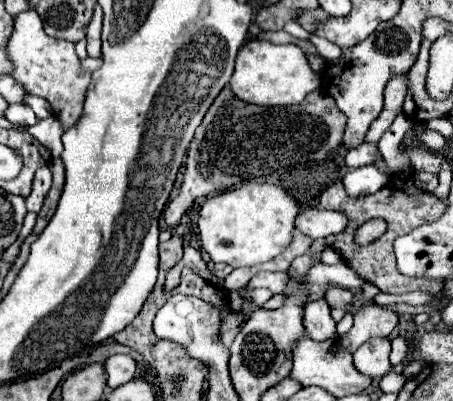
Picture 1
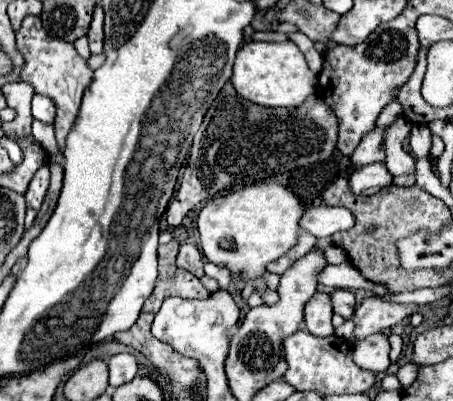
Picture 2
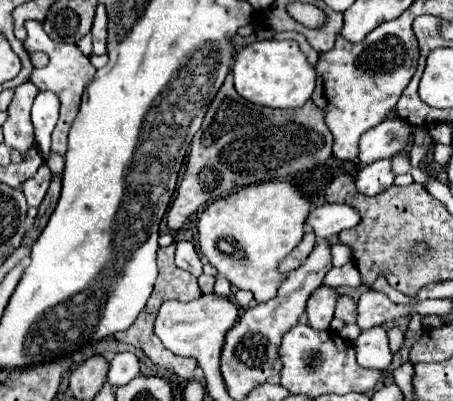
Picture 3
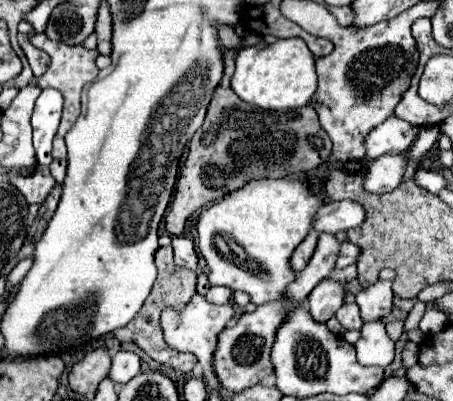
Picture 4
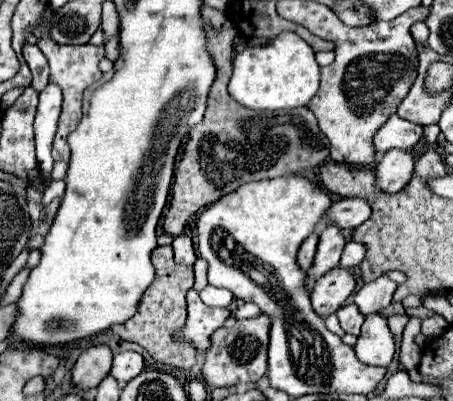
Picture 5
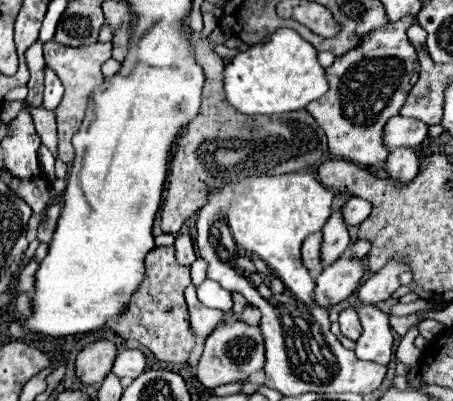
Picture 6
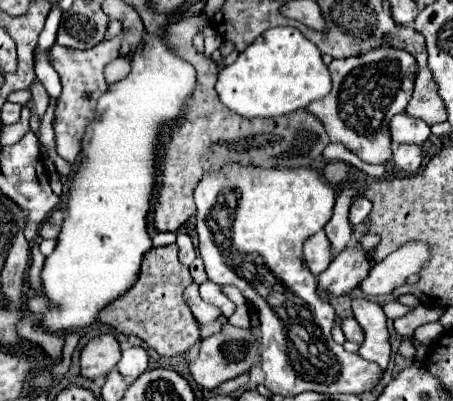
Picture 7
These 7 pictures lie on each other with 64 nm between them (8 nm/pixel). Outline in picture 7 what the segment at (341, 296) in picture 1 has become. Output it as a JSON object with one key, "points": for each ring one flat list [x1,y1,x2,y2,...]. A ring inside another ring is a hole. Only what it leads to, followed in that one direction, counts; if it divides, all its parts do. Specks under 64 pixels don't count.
{"points":[[344,318,342,320,342,332,346,336,346,340,362,344,364,342,364,330,360,328,360,324,354,318]]}

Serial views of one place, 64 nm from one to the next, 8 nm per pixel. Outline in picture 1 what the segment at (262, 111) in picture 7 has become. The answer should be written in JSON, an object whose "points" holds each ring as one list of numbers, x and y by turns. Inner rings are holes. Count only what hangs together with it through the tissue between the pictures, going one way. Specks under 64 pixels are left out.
{"points":[[248,40,238,56,236,68,230,80,230,88,236,98,258,106,292,106,300,104,310,92,322,84,322,78,310,70,308,60,296,44,272,44,264,40]]}

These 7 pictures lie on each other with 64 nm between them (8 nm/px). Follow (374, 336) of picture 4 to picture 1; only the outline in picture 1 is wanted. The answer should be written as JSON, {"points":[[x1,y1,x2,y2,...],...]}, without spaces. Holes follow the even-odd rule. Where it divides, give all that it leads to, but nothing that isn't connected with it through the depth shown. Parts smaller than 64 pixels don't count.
{"points":[[388,338,368,340,354,352,354,366,372,378,376,378,376,376,382,378,392,366,388,360,388,354,390,354]]}

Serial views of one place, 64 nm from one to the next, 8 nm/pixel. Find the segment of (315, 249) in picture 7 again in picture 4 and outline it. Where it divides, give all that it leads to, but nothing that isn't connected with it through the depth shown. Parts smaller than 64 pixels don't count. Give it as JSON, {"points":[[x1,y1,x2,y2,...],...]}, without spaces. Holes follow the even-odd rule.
{"points":[[310,230,310,234,302,240,302,244,296,248,296,252,292,254,292,268,296,272,302,272,308,264,308,260,312,258,314,254,314,248,316,248,316,242,318,242,318,232,316,230]]}

